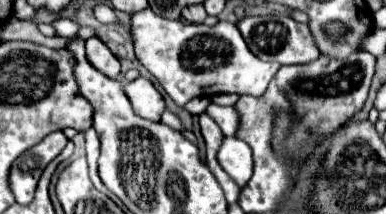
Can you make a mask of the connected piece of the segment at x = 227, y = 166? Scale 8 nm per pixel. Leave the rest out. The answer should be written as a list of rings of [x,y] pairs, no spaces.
[[[224,136],[222,146],[218,150],[218,162],[224,168],[224,172],[240,186],[244,188],[248,180],[252,178],[252,150],[246,142],[238,138]]]

